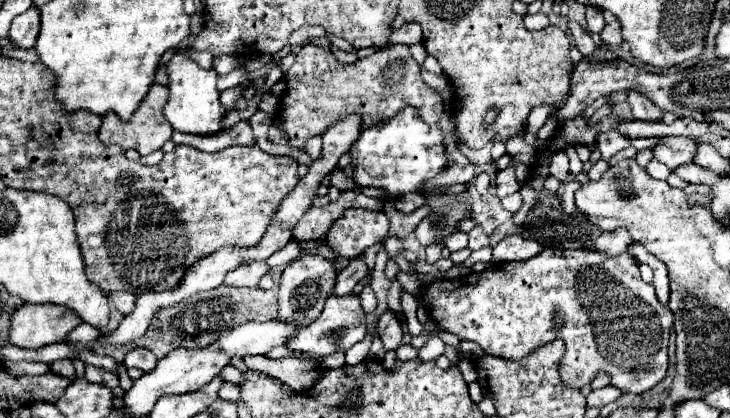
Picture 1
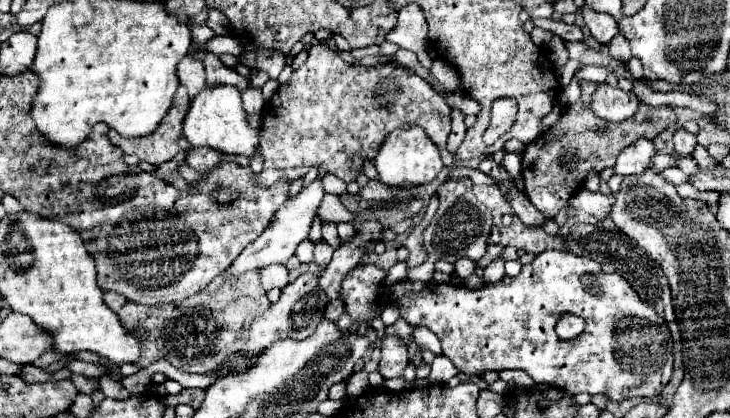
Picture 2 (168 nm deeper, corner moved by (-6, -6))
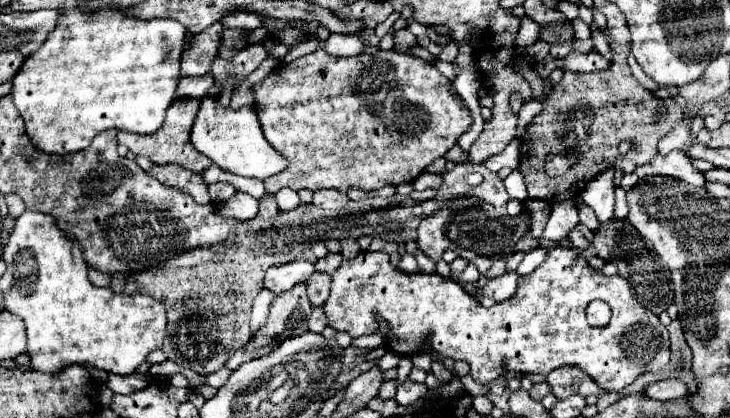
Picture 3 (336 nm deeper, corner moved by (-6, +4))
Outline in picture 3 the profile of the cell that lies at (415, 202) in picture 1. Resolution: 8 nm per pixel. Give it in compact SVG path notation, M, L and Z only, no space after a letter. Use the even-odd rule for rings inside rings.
M328 254L326 258L320 258L320 260L316 262L316 270L318 270L318 272L328 272L328 274L332 274L332 272L340 266L340 262L342 262L342 254Z

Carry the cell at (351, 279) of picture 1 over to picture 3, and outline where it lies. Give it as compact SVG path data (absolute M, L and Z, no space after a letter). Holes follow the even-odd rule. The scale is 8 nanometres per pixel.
M320 306L314 308L312 314L310 314L310 320L308 320L308 328L310 328L312 332L322 332L326 326L328 326L328 324L326 324L326 314L324 314L324 310L322 310Z

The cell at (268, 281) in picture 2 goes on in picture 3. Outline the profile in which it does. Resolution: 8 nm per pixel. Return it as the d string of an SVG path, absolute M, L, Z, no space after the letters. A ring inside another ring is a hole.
M294 260L282 266L270 266L266 270L264 286L274 294L290 290L298 282L306 282L314 274L314 264L306 260Z

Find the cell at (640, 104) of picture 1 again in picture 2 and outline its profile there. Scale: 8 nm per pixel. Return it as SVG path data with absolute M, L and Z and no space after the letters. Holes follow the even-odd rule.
M678 130L674 134L674 146L676 146L676 154L680 156L692 156L694 148L696 148L696 136L686 132L686 130Z

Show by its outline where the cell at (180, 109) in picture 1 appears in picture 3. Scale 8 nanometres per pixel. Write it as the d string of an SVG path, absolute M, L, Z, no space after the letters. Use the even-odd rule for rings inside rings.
M204 96L202 98L198 116L192 126L190 140L192 140L192 146L200 154L208 156L224 172L232 172L238 176L252 176L252 178L266 180L268 176L282 172L288 164L284 160L284 156L278 154L264 138L254 108L246 108L246 106L238 108L238 110L232 110L230 106L224 108L220 104L218 96Z

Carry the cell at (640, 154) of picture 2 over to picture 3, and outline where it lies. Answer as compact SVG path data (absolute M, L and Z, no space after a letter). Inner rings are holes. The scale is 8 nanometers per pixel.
M656 152L656 156L650 162L636 166L636 174L640 178L656 176L656 174L674 176L692 186L704 186L702 174L688 162L688 156L684 152L670 152L670 156L662 156L660 152Z

